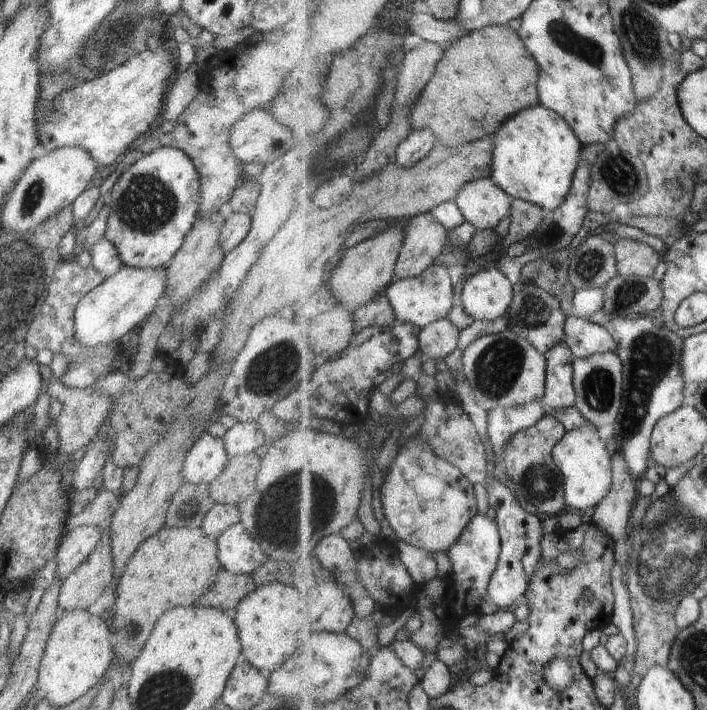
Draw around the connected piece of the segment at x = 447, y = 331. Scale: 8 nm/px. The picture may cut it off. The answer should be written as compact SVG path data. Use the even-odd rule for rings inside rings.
M449 319L434 321L422 329L421 351L440 363L444 363L453 352L458 350L461 331Z

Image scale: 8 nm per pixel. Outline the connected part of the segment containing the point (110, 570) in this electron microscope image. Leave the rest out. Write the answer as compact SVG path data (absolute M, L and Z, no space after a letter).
M109 529L102 530L98 546L72 574L64 578L58 598L61 610L88 610L99 600L100 594L111 586L114 580L114 566L110 533Z

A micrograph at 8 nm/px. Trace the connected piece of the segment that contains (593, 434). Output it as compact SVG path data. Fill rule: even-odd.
M588 422L584 428L567 432L554 448L554 460L566 478L566 502L578 512L592 513L612 492L614 464L606 445L607 440L600 438L598 426Z

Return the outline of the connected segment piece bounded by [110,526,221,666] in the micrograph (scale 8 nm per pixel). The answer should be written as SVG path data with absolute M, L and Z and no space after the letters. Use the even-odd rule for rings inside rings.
M164 526L143 542L120 576L115 604L110 610L116 618L113 655L118 664L130 665L139 656L156 621L167 610L196 605L212 588L220 567L216 540L201 528ZM136 630L140 630L140 634Z

